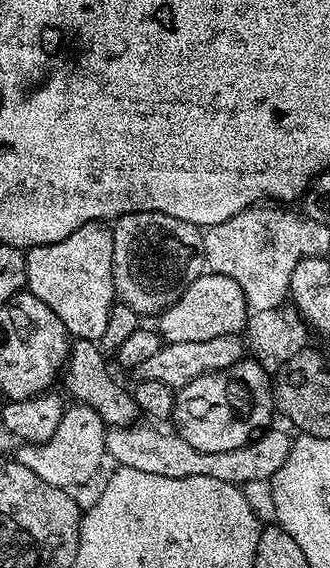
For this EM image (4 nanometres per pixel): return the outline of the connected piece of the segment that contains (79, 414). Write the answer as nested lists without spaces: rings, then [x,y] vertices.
[[[85,404],[67,405],[64,416],[60,420],[56,432],[43,442],[32,442],[19,445],[16,453],[16,461],[24,464],[24,468],[32,468],[44,484],[52,484],[61,490],[73,491],[74,486],[82,486],[102,466],[102,458],[107,457],[106,452],[106,423],[100,420],[100,416]]]

